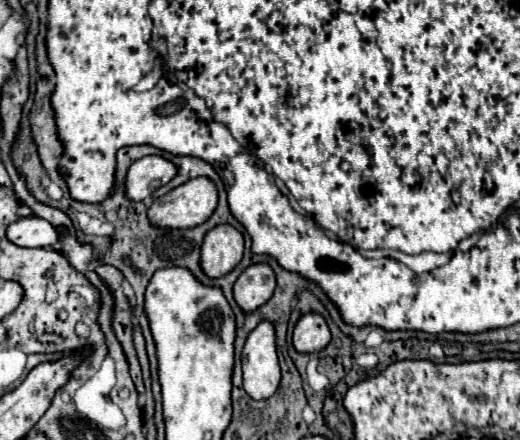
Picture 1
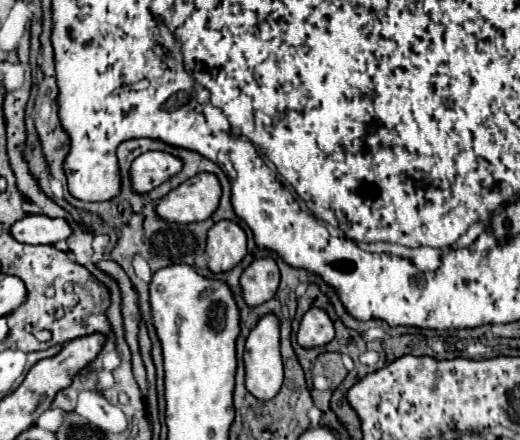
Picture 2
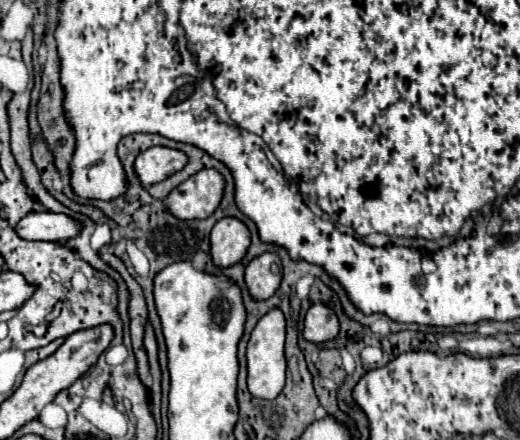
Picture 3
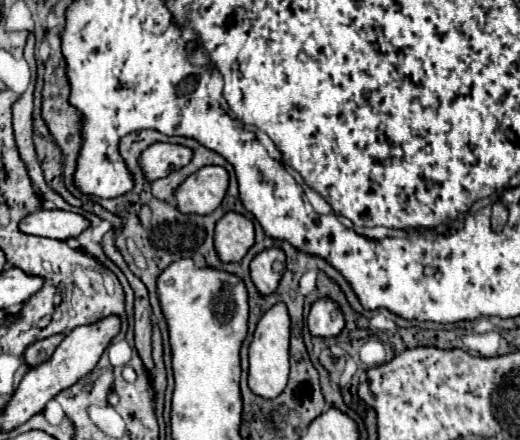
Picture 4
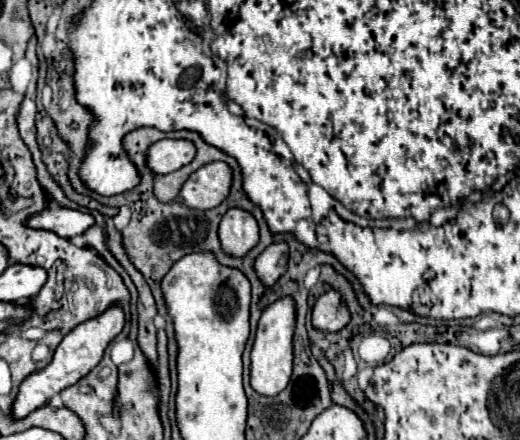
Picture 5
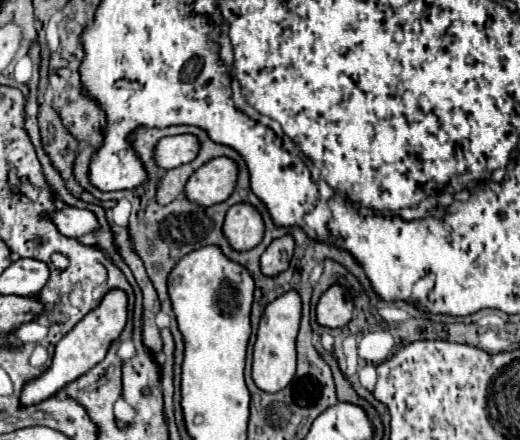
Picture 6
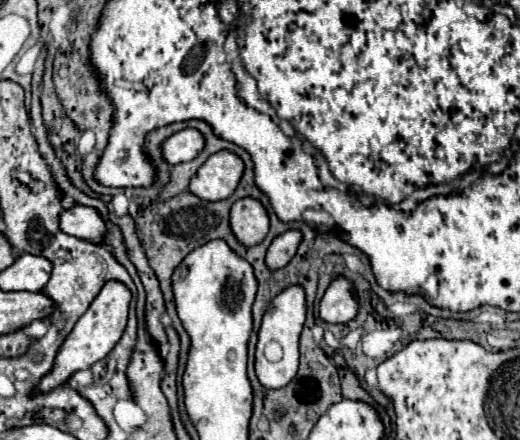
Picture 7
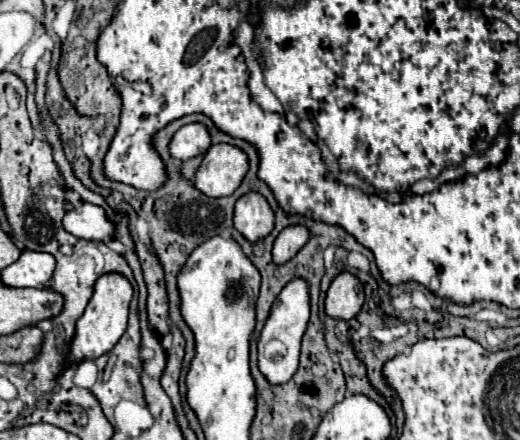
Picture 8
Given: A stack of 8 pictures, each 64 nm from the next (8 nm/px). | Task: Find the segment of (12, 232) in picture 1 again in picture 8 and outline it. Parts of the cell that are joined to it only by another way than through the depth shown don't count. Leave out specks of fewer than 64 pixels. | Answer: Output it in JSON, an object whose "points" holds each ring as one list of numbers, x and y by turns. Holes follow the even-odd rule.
{"points":[[82,202,66,212,64,230,74,234,76,238,102,242,102,240,108,240,110,236,114,236,116,224,108,220,104,208]]}

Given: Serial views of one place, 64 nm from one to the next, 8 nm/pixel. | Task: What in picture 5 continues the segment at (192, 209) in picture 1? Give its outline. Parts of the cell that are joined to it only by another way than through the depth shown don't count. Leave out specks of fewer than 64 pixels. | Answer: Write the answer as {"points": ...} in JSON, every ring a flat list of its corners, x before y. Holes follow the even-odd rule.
{"points":[[210,162,190,174,180,190,180,198,188,208,210,210,228,196,230,186,232,168,226,162]]}

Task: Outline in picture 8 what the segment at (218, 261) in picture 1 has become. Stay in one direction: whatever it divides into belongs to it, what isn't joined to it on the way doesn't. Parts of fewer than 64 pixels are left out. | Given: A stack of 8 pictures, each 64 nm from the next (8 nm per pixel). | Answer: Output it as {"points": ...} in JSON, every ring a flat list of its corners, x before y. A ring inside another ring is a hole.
{"points":[[248,192,238,198,234,208,234,226,250,242,268,236,274,228,274,210,258,192]]}

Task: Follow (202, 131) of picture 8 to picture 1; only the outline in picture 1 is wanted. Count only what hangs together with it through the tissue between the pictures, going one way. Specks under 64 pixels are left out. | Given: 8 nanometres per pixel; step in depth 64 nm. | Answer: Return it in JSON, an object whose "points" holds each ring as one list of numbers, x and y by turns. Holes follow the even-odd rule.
{"points":[[144,156,128,168,126,196,130,200,146,200,156,188,168,184,178,168,164,156]]}

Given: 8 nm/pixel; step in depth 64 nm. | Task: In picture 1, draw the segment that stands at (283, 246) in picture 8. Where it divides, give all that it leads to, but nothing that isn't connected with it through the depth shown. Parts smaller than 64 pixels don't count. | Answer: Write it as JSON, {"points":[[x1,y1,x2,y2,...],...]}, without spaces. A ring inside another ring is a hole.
{"points":[[266,262,248,266,234,284,234,298,244,312,252,312,268,302,276,288,276,274]]}

